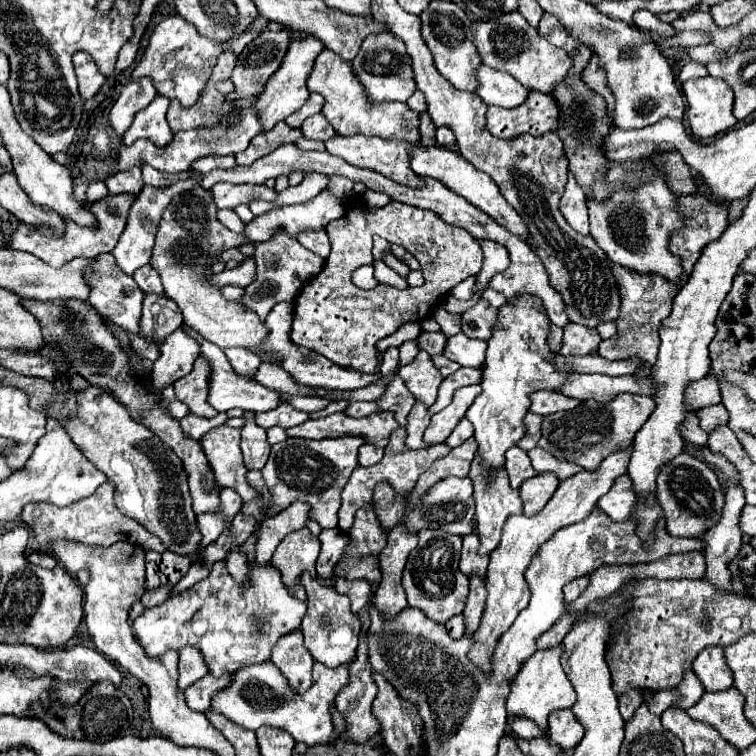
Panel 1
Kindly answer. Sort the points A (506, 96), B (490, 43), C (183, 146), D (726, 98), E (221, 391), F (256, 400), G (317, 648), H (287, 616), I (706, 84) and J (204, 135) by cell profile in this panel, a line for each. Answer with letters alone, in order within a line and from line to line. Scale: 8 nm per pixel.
A
B
C J
D I
E F
G
H

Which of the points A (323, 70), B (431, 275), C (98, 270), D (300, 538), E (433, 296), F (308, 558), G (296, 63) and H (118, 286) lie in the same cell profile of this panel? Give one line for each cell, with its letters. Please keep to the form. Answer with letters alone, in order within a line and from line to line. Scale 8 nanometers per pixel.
A
B E
C H
D F
G

